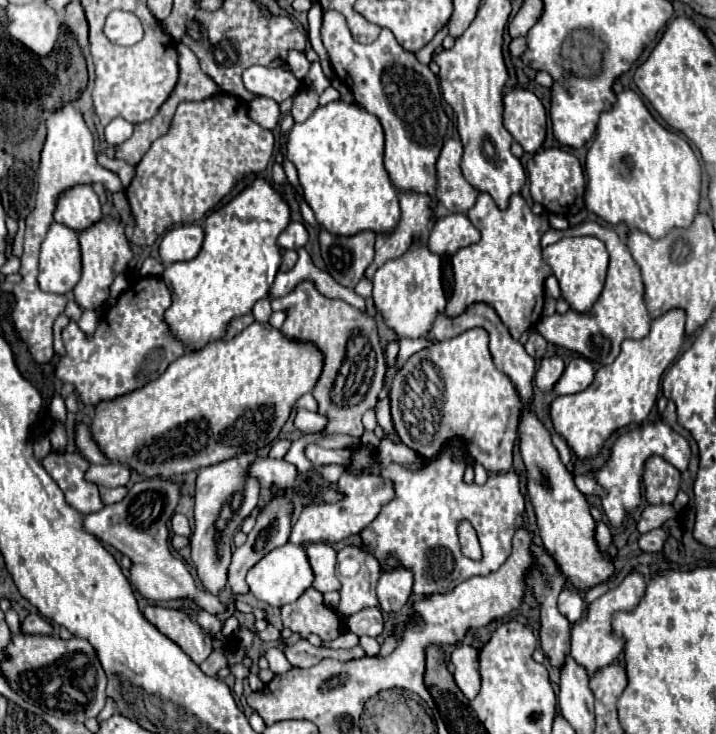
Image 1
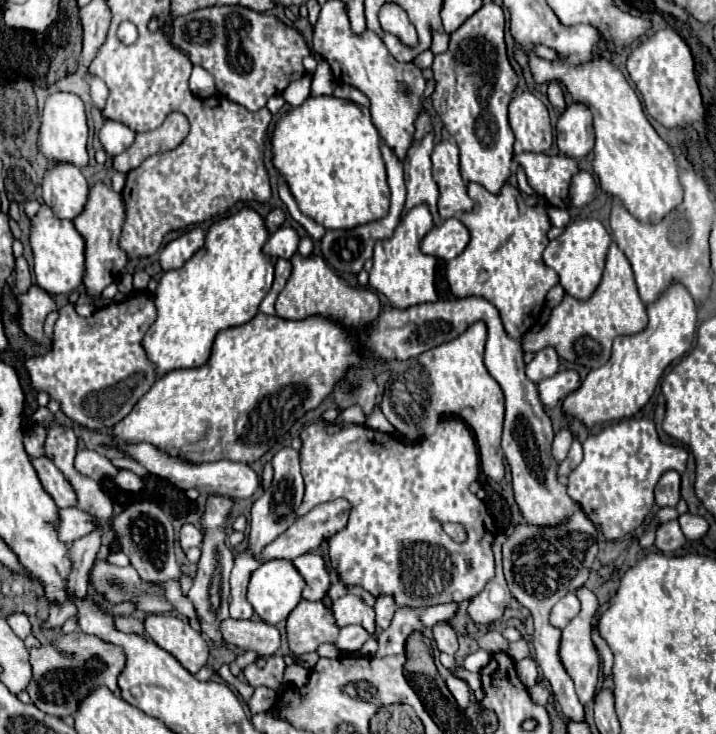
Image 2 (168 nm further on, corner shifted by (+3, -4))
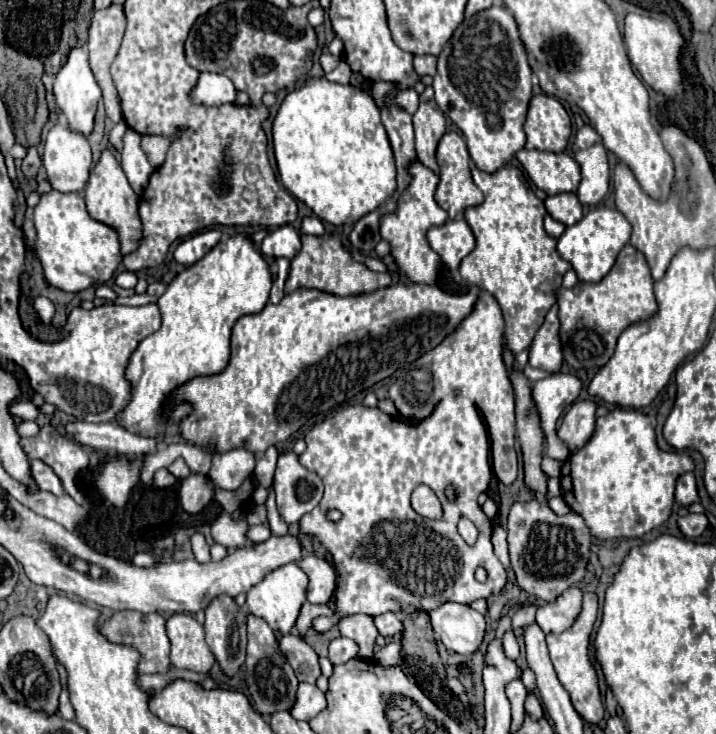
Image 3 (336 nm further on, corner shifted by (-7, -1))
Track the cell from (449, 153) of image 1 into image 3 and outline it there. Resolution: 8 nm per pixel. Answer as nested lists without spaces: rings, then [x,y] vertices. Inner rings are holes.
[[[446,132],[440,140],[440,144],[438,144],[436,162],[440,166],[440,182],[438,182],[438,188],[436,188],[434,196],[436,196],[438,206],[444,208],[450,218],[464,212],[468,206],[478,206],[478,204],[484,202],[484,194],[472,182],[470,154],[468,154],[468,148],[466,148],[466,142],[464,142],[462,136],[458,136],[456,132]]]

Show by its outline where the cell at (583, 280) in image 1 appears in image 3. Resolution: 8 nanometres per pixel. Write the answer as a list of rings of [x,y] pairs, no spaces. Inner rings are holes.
[[[598,206],[590,210],[580,222],[568,226],[558,238],[558,252],[572,264],[582,282],[600,282],[616,262],[618,252],[628,244],[632,234],[630,222],[616,208]]]

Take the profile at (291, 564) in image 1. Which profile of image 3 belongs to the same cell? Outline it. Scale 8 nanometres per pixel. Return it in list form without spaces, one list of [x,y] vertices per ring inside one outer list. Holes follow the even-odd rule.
[[[284,564],[276,570],[272,570],[260,584],[250,588],[248,598],[246,598],[248,614],[266,620],[266,624],[274,632],[288,634],[300,614],[304,600],[306,600],[306,586],[308,586],[308,576],[298,568],[298,564]]]

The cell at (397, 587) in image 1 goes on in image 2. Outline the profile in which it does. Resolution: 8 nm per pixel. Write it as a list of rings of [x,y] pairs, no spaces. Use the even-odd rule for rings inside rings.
[[[378,595],[376,597],[376,625],[380,625],[382,629],[386,629],[394,617],[394,611],[396,611],[396,603],[394,603],[394,597],[392,595]]]

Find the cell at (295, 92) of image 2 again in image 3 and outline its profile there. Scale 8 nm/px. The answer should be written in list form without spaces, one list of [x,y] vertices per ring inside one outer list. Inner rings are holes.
[[[342,58],[338,68],[334,68],[330,74],[326,74],[326,78],[332,80],[332,82],[338,82],[338,84],[348,84],[350,82],[350,74],[352,74],[352,70],[350,70],[348,62]]]

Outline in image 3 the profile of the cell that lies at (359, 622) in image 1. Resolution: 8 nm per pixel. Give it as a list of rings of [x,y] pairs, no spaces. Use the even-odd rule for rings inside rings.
[[[340,636],[340,638],[336,638],[336,640],[330,642],[330,654],[328,654],[328,658],[330,658],[332,664],[344,664],[344,662],[356,658],[356,654],[358,654],[358,646],[350,638],[342,638]]]

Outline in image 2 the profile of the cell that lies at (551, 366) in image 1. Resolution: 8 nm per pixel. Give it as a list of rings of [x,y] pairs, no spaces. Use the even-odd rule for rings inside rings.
[[[552,347],[538,351],[536,357],[526,365],[526,375],[534,383],[540,383],[542,379],[552,377],[554,373],[558,373],[558,355]]]

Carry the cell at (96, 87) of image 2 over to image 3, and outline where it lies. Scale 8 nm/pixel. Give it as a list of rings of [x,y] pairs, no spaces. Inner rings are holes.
[[[112,4],[106,10],[94,12],[92,24],[90,24],[90,38],[86,44],[88,54],[90,54],[90,66],[102,88],[106,114],[112,122],[122,120],[118,92],[116,92],[112,76],[110,76],[110,64],[116,58],[124,30],[126,30],[124,10],[122,10],[122,6]]]

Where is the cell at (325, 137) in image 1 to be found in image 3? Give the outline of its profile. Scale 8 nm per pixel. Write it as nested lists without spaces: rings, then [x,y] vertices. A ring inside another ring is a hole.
[[[308,78],[300,88],[288,92],[272,124],[274,154],[284,188],[302,200],[312,212],[334,226],[356,224],[362,216],[376,210],[396,192],[396,164],[390,140],[380,124],[380,110],[372,96],[352,84],[336,84],[326,78]]]

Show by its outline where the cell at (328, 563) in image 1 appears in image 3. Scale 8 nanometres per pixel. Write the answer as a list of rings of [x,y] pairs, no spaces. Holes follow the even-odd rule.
[[[306,556],[298,562],[298,566],[306,572],[308,576],[308,602],[312,604],[326,604],[336,588],[336,572],[334,568],[318,556]]]

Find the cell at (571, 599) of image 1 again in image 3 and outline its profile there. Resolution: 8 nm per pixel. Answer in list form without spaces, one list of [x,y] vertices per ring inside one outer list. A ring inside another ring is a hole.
[[[568,588],[554,602],[544,602],[538,608],[536,622],[546,634],[564,632],[574,624],[580,606],[582,606],[582,590]]]

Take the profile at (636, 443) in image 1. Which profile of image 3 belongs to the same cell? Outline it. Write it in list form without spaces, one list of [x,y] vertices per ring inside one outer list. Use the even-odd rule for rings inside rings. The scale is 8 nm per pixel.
[[[614,408],[608,416],[596,420],[594,436],[578,450],[570,452],[560,470],[562,498],[572,512],[580,514],[590,530],[590,536],[604,542],[612,538],[638,538],[652,528],[664,524],[674,506],[674,488],[678,476],[694,470],[690,456],[682,452],[664,452],[656,444],[656,418],[632,408]]]

